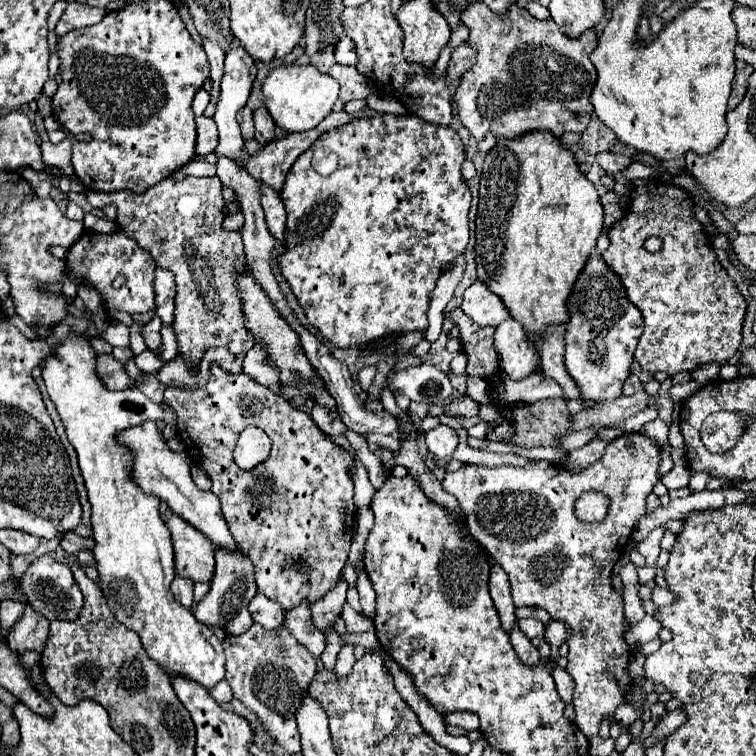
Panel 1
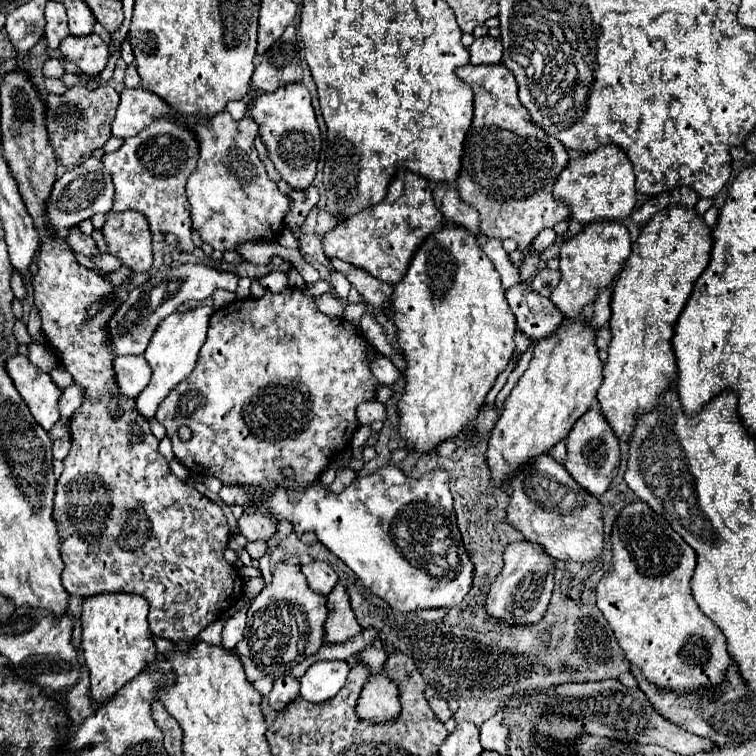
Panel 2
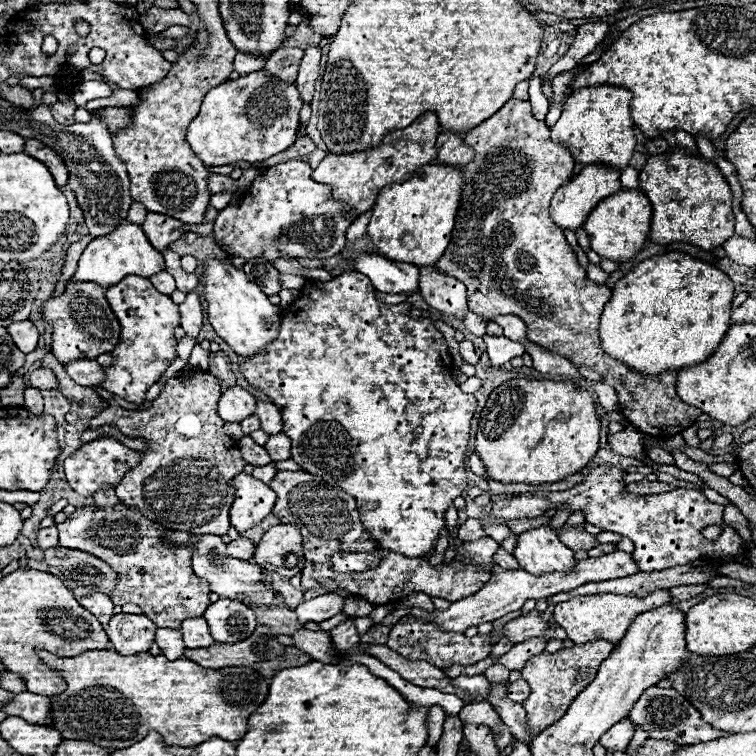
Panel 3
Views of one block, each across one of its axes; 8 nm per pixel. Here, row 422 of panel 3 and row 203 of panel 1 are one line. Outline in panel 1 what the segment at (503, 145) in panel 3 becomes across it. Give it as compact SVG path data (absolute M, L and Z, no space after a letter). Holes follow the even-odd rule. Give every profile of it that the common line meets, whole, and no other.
M634 180L630 210L610 228L608 238L610 248L602 254L602 258L620 276L628 298L644 314L644 332L634 352L634 358L644 370L652 374L666 372L668 376L674 376L684 370L692 372L694 368L708 362L726 364L738 352L742 342L746 302L710 248L708 236L694 216L694 202L686 190L670 184L660 186L658 180ZM650 236L664 240L664 246L656 254L650 254L644 248L644 240Z

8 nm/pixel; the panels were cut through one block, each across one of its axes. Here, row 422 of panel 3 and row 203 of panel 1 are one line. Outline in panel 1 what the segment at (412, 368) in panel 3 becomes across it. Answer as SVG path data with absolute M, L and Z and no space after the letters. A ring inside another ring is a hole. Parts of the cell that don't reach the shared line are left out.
M376 114L372 118L352 120L344 126L338 126L338 128L326 132L324 136L320 136L314 142L312 150L298 156L298 160L292 164L292 168L286 176L282 192L280 192L280 198L288 210L288 230L286 230L286 252L278 258L278 264L280 264L284 278L288 280L290 288L292 288L292 292L296 294L300 306L304 308L310 326L314 330L318 330L320 336L328 338L338 348L348 348L348 346L358 346L358 344L364 346L372 340L382 338L384 334L402 334L402 332L428 328L426 312L430 306L430 292L434 290L436 280L440 278L440 268L444 264L452 262L468 246L468 236L470 236L468 234L468 210L470 210L472 196L470 196L470 190L460 172L462 162L464 162L464 144L450 126L430 124L412 114L406 114L406 116ZM314 148L328 148L338 154L338 168L330 176L320 176L310 166Z

